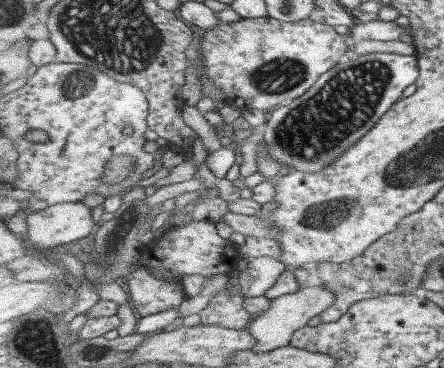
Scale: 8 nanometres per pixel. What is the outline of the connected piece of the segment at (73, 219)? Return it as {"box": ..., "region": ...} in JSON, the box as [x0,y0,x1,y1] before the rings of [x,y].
{"box":[25,201,97,254],"region":[[[82,201],[54,204],[28,215],[25,221],[26,237],[33,248],[48,250],[48,254],[51,248],[70,246],[97,229],[92,220],[92,208]]]}

